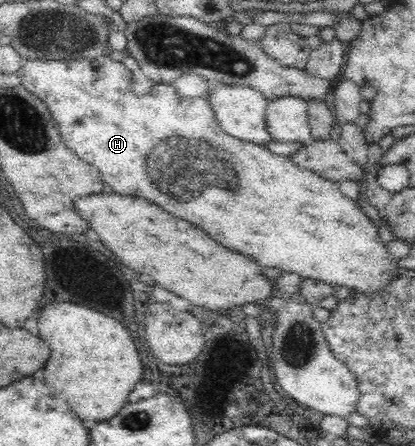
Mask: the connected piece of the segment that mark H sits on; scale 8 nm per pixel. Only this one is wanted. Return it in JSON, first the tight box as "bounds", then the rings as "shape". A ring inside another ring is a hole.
{"bounds":[16,54,399,294],"shape":[[[104,54],[93,59],[24,59],[16,75],[29,93],[36,95],[45,103],[51,117],[58,125],[63,143],[75,155],[79,156],[79,159],[82,159],[85,163],[90,163],[99,170],[101,179],[107,185],[109,191],[119,193],[119,195],[133,195],[133,197],[149,199],[149,201],[157,203],[157,206],[161,205],[165,211],[169,211],[169,213],[173,213],[173,215],[177,215],[185,221],[195,223],[197,227],[201,227],[207,235],[211,235],[215,241],[219,241],[227,249],[239,251],[243,255],[251,255],[261,265],[265,265],[265,268],[272,267],[280,269],[282,272],[293,272],[302,279],[315,279],[332,286],[341,285],[351,291],[372,294],[382,290],[391,280],[399,277],[393,273],[394,270],[399,268],[397,261],[391,253],[387,252],[387,246],[383,245],[378,235],[378,227],[367,218],[367,215],[357,205],[356,201],[349,200],[342,195],[338,182],[329,181],[317,175],[314,171],[299,167],[291,158],[277,155],[265,146],[247,143],[230,136],[223,131],[223,128],[217,122],[215,112],[213,112],[213,108],[211,108],[211,104],[205,96],[189,95],[189,97],[183,97],[177,93],[173,83],[161,82],[157,82],[148,93],[137,95],[131,89],[133,73],[121,61],[115,61]]]}

